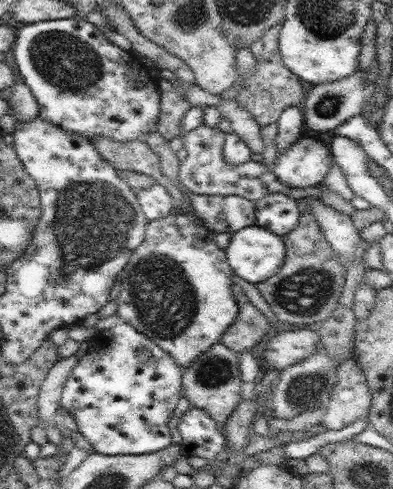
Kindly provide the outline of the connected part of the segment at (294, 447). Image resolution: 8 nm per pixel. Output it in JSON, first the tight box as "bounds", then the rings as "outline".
{"bounds":[284,418,369,459],"outline":[[[362,418],[354,424],[344,427],[343,430],[327,430],[321,433],[311,433],[311,437],[297,442],[290,442],[284,447],[286,456],[293,459],[305,459],[320,451],[325,444],[352,440],[361,434],[368,426],[369,419]]]}

